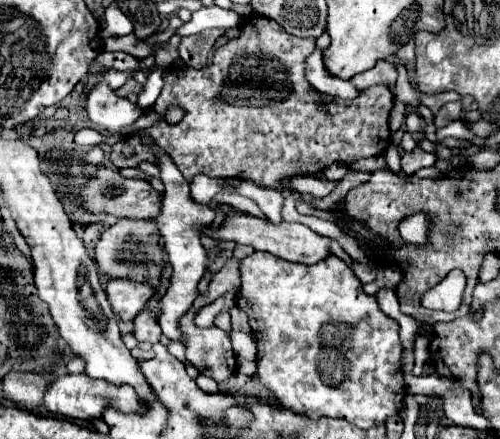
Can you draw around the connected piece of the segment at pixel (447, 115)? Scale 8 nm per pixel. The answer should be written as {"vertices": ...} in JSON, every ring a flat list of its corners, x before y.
{"vertices":[[462,101,446,103,446,105,438,111,438,115,436,115,436,119,434,119,436,127,446,127,446,125,452,123,452,121,464,121,464,107,462,107]]}

